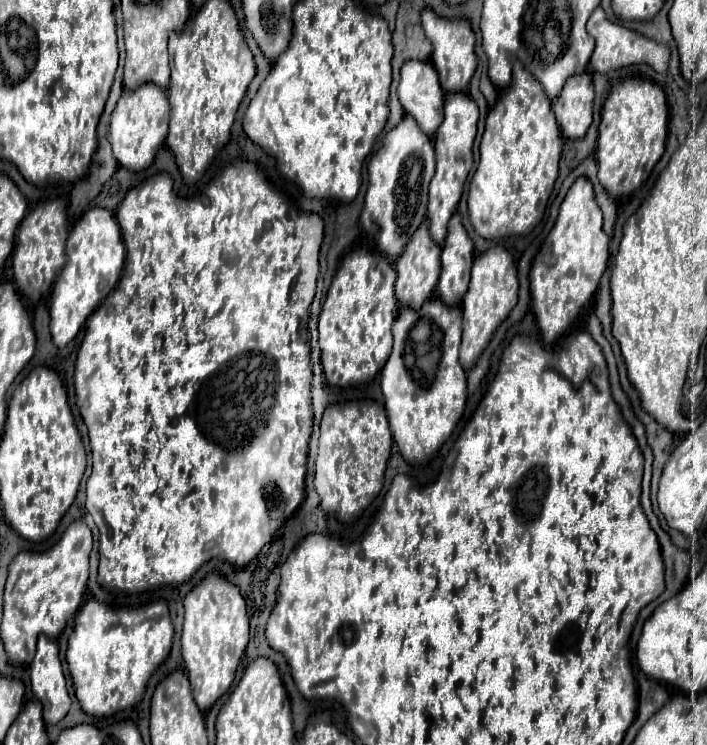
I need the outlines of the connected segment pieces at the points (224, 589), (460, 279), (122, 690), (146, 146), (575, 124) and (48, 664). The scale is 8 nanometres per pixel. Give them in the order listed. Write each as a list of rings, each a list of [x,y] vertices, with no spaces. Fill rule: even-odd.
[[[210,572],[184,598],[182,660],[200,710],[208,710],[232,684],[248,644],[248,610],[240,590],[218,572]]]
[[[454,212],[454,216],[448,222],[448,234],[446,234],[446,240],[444,240],[444,246],[442,246],[442,274],[440,274],[440,280],[438,280],[438,286],[436,286],[438,298],[444,304],[448,304],[448,306],[458,306],[460,304],[464,292],[468,290],[472,258],[474,258],[474,244],[468,238],[468,234],[466,234],[466,230],[462,226],[460,214]]]
[[[94,598],[86,600],[74,618],[74,630],[68,638],[68,650],[66,650],[68,670],[82,710],[92,716],[112,716],[114,712],[132,708],[136,702],[140,702],[150,674],[168,656],[172,648],[172,638],[174,638],[174,626],[170,610],[168,604],[162,600],[138,608],[112,608]]]
[[[142,84],[136,90],[122,90],[122,96],[110,116],[110,144],[114,158],[128,170],[144,170],[152,164],[156,150],[164,144],[168,122],[170,122],[170,104],[164,88],[156,84]]]
[[[588,72],[574,74],[566,80],[562,94],[552,100],[558,124],[568,138],[582,138],[592,124],[592,102],[594,88]]]
[[[46,634],[38,636],[36,656],[30,662],[28,672],[32,692],[44,706],[46,724],[60,722],[70,708],[70,696],[66,690],[66,680],[62,674],[58,646],[54,638],[46,638]]]

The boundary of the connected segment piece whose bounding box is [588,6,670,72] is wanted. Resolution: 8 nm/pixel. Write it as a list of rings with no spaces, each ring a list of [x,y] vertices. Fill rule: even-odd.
[[[598,6],[590,20],[588,20],[588,34],[596,40],[596,48],[592,52],[592,58],[590,58],[590,66],[592,70],[596,72],[610,72],[614,68],[622,68],[626,64],[634,64],[634,62],[648,62],[654,70],[658,72],[666,72],[668,70],[668,58],[670,58],[670,50],[662,44],[656,44],[648,38],[644,38],[642,34],[638,34],[636,30],[628,30],[620,24],[614,24],[614,22],[608,22],[606,18],[606,12],[602,6]]]

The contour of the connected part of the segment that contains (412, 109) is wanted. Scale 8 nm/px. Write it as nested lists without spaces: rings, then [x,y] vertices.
[[[404,62],[398,98],[406,114],[416,118],[422,132],[432,136],[434,130],[438,130],[438,122],[442,122],[444,92],[438,82],[438,72],[430,62]]]

